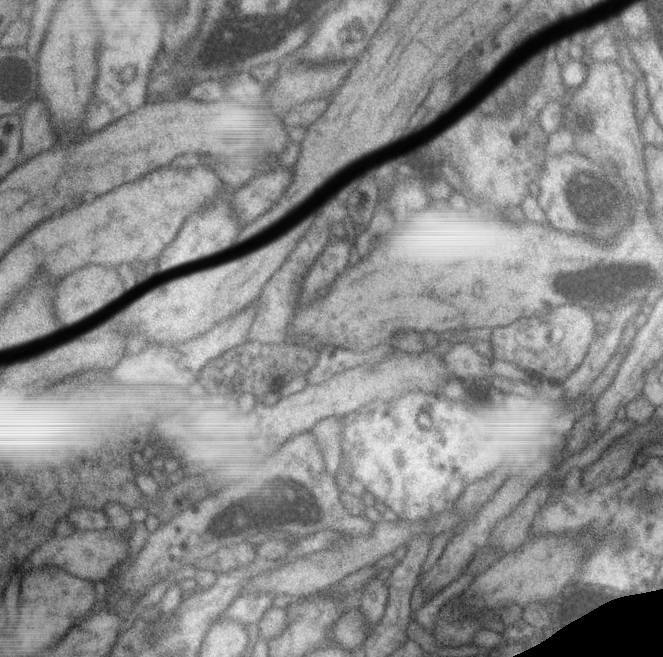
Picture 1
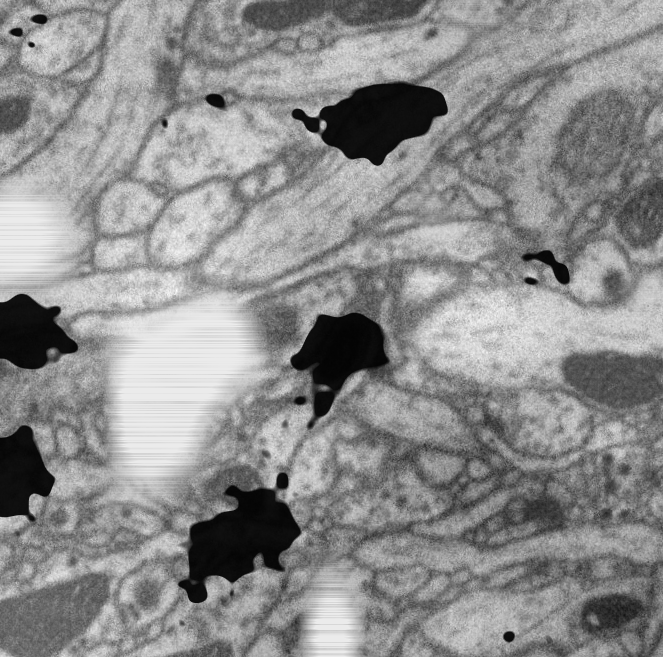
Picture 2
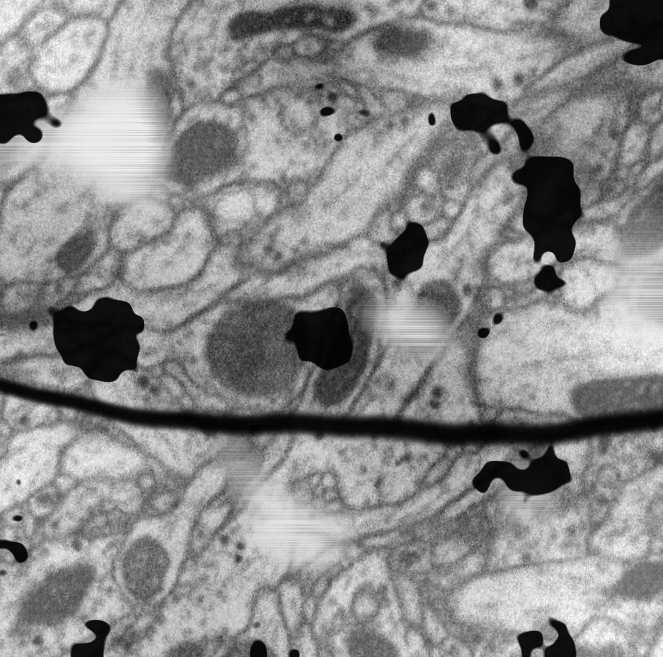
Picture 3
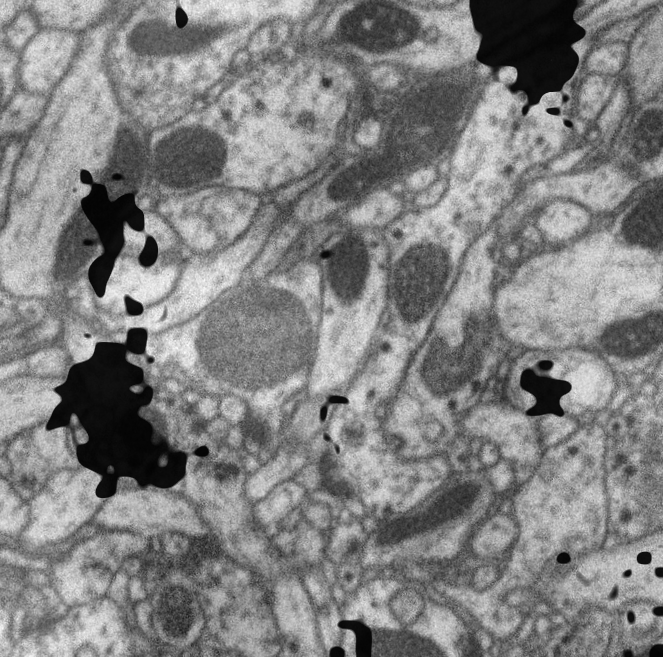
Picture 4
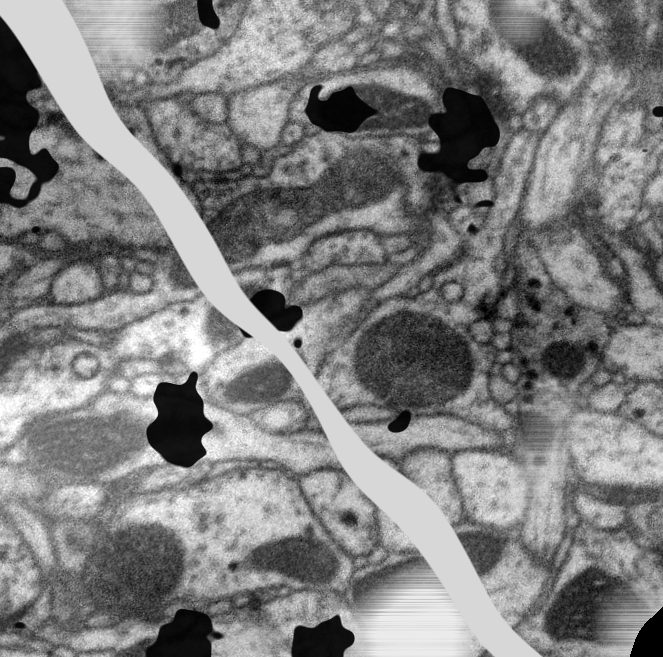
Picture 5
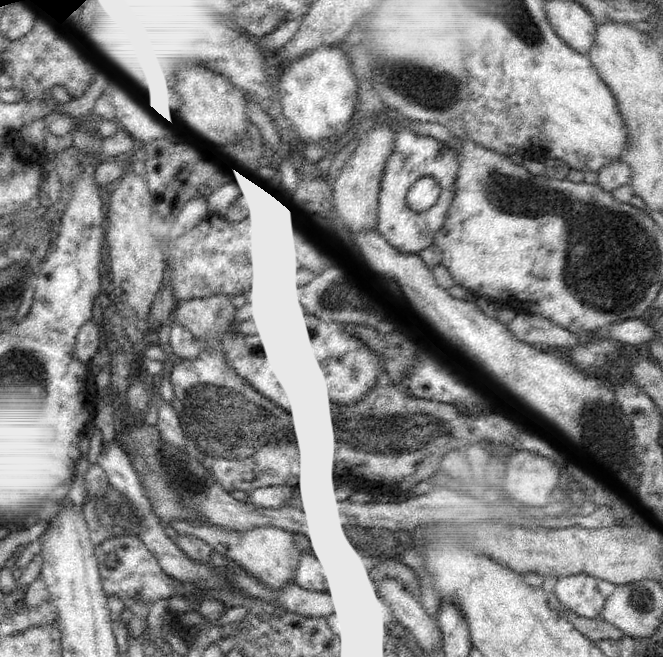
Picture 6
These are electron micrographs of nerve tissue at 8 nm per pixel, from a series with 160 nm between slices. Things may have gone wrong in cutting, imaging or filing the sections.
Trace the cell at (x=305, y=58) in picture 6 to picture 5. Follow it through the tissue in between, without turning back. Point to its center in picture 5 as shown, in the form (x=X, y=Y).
(x=496, y=489)

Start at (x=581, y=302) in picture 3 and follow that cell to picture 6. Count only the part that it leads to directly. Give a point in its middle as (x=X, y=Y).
(x=529, y=479)

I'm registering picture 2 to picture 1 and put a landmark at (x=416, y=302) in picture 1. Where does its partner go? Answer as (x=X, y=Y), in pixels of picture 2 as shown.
(x=423, y=343)

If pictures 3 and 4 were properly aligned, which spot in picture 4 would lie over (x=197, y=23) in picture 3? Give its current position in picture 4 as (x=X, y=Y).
(x=157, y=37)

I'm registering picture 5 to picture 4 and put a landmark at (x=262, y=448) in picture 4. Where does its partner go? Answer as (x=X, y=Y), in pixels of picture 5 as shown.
(x=473, y=273)

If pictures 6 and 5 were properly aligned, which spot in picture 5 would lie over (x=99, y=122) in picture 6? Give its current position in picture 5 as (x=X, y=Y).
(x=654, y=315)

